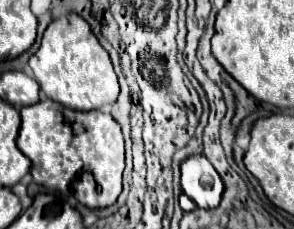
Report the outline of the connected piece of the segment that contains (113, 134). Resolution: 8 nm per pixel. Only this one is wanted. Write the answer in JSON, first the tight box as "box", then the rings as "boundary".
{"box":[18,100,124,208],"boundary":[[[54,100],[24,106],[18,148],[32,160],[32,178],[38,186],[76,197],[88,208],[106,208],[122,192],[124,138],[120,124],[100,110],[74,112]]]}

